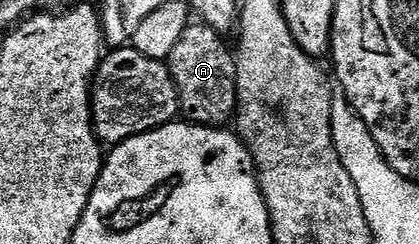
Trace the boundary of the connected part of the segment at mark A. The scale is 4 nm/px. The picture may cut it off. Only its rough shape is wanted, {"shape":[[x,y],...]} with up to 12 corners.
{"shape":[[187,26],[168,65],[181,113],[226,124],[238,108],[235,51]]}

